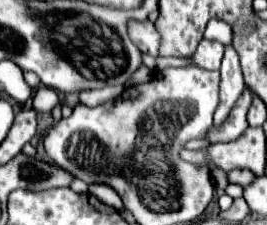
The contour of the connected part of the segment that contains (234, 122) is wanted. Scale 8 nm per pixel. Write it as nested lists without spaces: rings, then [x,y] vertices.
[[[245,90],[243,98],[235,104],[235,108],[231,110],[231,114],[227,116],[227,120],[221,124],[221,128],[215,128],[211,126],[209,132],[207,132],[207,140],[213,144],[213,142],[229,142],[229,140],[235,140],[239,138],[239,134],[243,134],[243,130],[249,126],[247,124],[247,110],[251,106],[251,90]]]

